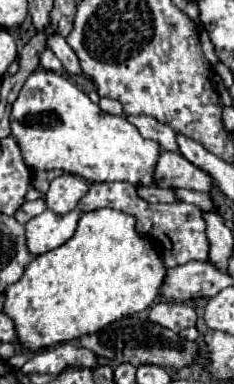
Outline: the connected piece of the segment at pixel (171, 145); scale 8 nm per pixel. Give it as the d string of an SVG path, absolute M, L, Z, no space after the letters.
M132 115L126 117L132 125L138 127L138 131L142 133L142 137L154 141L160 145L160 149L164 151L178 151L178 143L176 143L176 131L170 125L164 125L160 121L156 121L154 117L146 117L146 115Z

